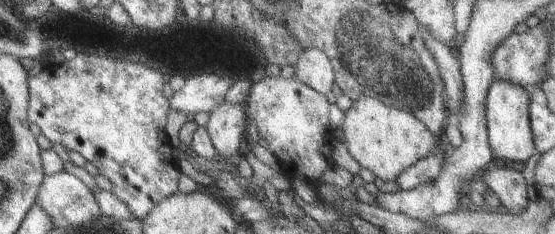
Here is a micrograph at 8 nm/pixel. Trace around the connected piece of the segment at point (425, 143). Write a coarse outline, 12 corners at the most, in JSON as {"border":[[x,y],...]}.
{"border":[[369,96],[343,115],[342,143],[383,181],[435,150],[412,114]]}

